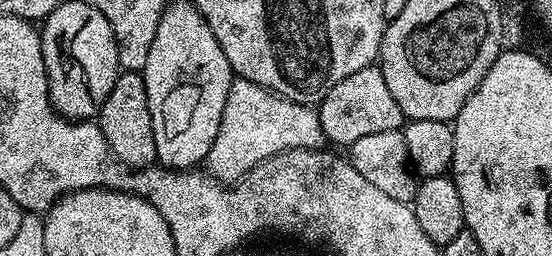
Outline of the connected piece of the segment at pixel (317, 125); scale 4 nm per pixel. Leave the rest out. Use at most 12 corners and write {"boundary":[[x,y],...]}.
{"boundary":[[250,81],[227,91],[203,165],[232,183],[276,153],[320,149],[314,106]]}

